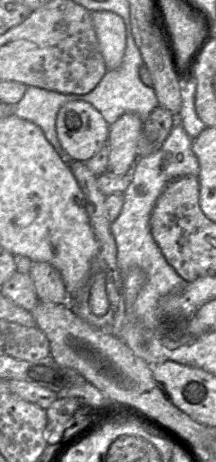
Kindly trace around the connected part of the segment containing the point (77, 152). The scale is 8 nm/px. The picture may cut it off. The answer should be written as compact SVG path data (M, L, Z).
M72 101L59 110L56 132L66 155L86 162L108 144L109 125L88 102Z

